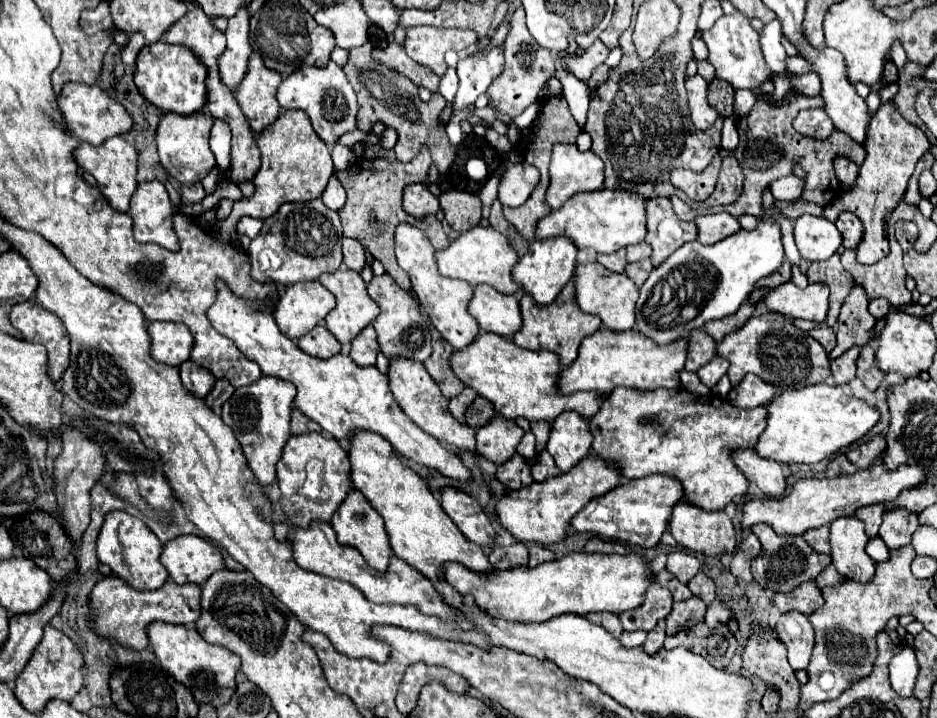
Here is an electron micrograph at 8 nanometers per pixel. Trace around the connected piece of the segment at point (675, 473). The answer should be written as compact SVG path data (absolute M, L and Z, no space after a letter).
M616 387L608 399L604 401L602 409L596 417L590 419L590 431L592 431L592 449L596 455L616 463L620 467L620 473L628 479L646 477L652 473L664 473L680 479L680 483L686 489L686 497L690 503L696 503L696 507L704 511L720 511L724 509L734 497L746 495L748 491L748 479L744 473L736 467L732 459L734 449L754 449L756 437L764 431L768 419L766 405L760 405L752 411L734 407L728 399L718 399L714 395L700 397L694 393L688 393L684 387L666 389L658 387L652 391L640 391L640 389L628 389L628 387Z

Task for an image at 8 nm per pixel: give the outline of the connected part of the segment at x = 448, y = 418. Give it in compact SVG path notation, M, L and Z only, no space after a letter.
M392 361L390 363L390 391L398 403L398 407L414 421L422 431L436 437L440 443L454 445L458 449L466 449L476 453L476 439L474 429L456 421L448 411L448 399L442 397L436 381L428 375L424 365L418 361Z

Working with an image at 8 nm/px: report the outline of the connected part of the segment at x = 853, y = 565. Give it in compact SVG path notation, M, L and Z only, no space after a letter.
M840 517L840 521L830 525L832 557L840 575L858 583L872 581L876 563L866 555L866 543L868 535L864 533L864 523L858 517Z

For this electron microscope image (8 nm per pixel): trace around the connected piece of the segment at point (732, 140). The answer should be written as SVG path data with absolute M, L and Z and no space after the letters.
M734 117L724 119L724 129L722 129L722 147L726 151L734 151L738 145L738 131L736 131L736 121Z

